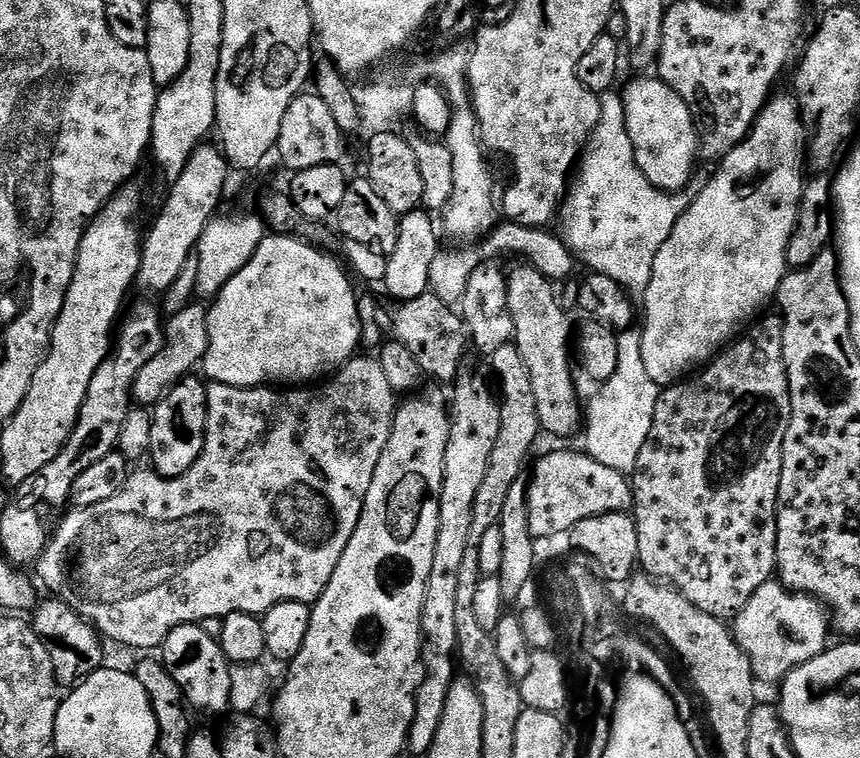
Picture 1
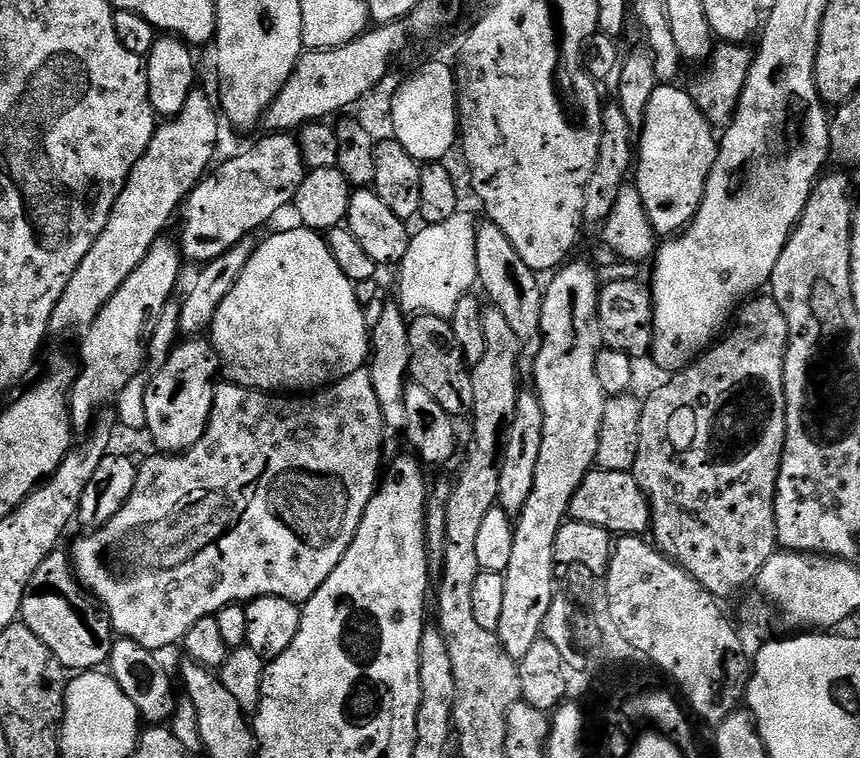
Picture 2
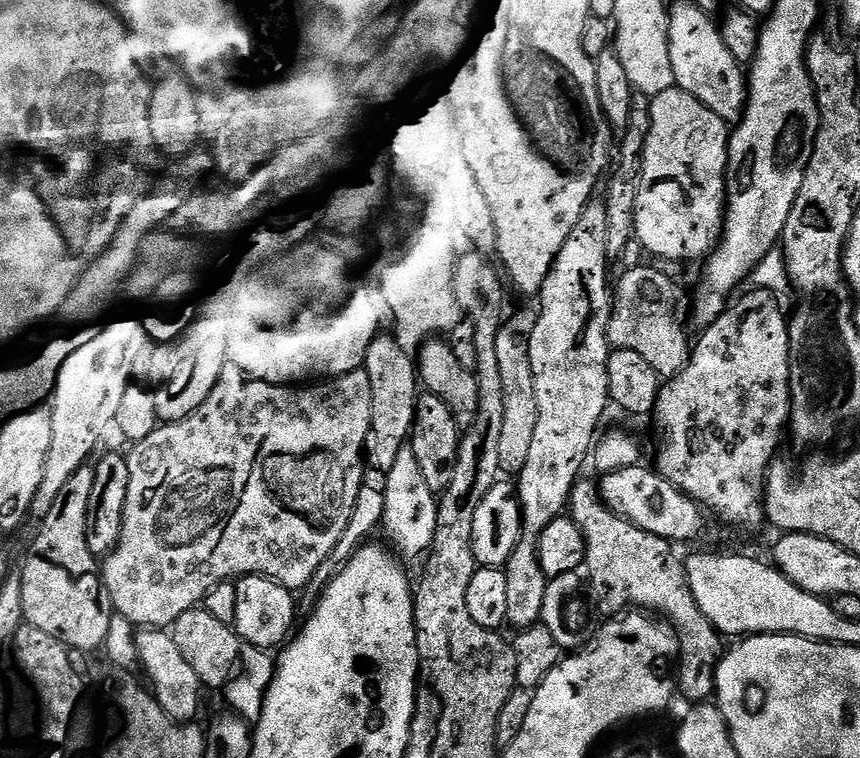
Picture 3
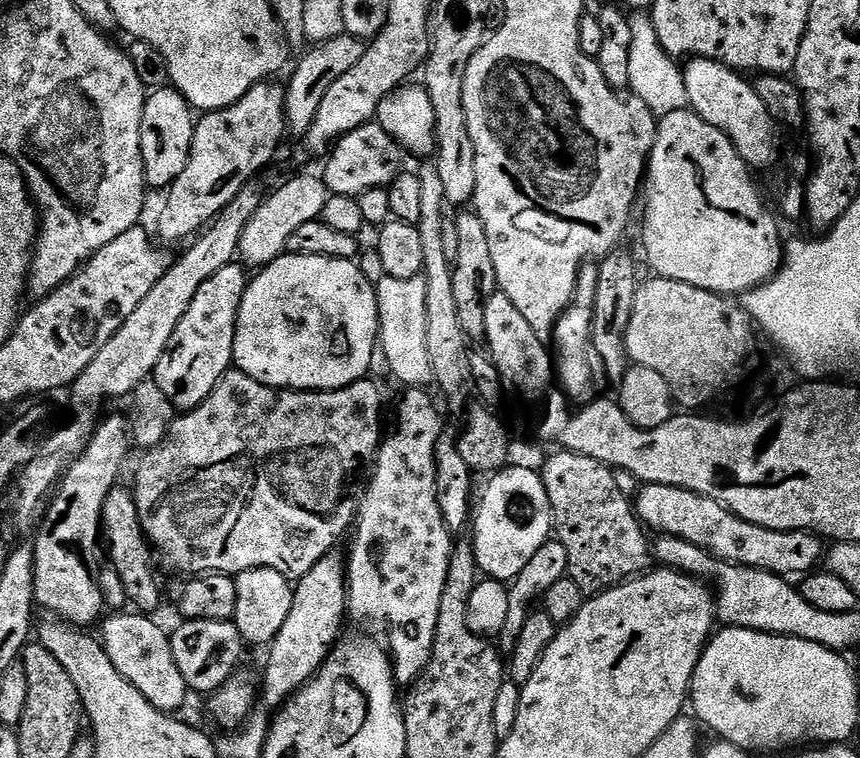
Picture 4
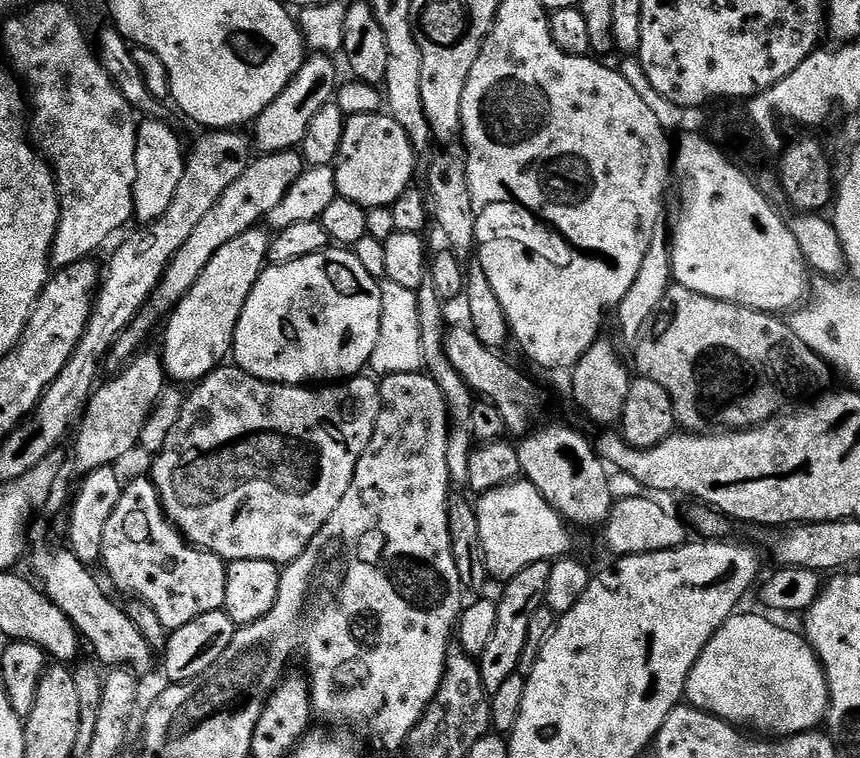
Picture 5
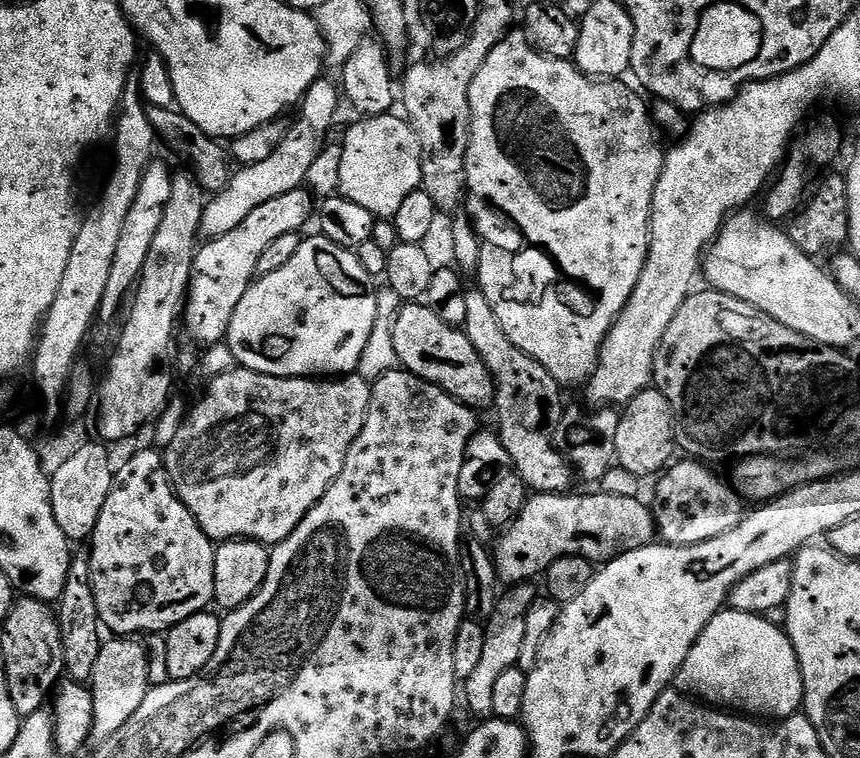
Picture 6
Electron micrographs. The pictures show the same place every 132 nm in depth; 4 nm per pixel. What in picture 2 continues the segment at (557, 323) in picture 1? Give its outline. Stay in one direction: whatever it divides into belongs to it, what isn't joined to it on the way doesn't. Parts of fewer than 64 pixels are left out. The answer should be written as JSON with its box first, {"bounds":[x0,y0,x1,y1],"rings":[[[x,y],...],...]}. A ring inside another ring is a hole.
{"bounds":[477,222,544,346],"rings":[[[491,222],[481,223],[477,227],[477,274],[479,287],[482,286],[488,291],[488,296],[492,299],[489,301],[499,308],[506,322],[510,322],[510,327],[514,334],[518,334],[521,345],[528,346],[531,340],[539,341],[544,324],[544,288],[536,281],[539,280],[537,273],[532,272],[530,266],[522,262],[522,258],[518,258],[518,250],[514,250],[510,238],[506,238],[506,234],[502,234],[502,230],[498,230],[498,226]]]}

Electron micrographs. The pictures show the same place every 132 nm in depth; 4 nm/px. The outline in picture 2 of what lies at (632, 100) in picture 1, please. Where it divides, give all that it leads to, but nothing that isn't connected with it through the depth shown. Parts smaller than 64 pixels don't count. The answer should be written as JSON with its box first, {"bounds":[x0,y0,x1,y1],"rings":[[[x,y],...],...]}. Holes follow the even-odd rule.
{"bounds":[634,83,718,238],"rings":[[[661,83],[650,94],[644,128],[638,134],[634,187],[644,203],[653,232],[672,238],[684,231],[702,206],[706,182],[716,161],[718,136],[691,95],[671,83]]]}

